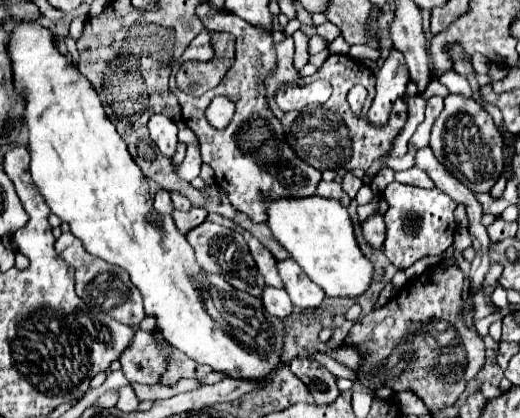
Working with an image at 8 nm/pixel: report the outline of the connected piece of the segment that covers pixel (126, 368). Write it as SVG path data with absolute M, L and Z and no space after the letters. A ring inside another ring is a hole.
M136 329L132 343L124 349L118 361L128 381L152 385L162 375L166 353L166 349L156 345L152 331Z

